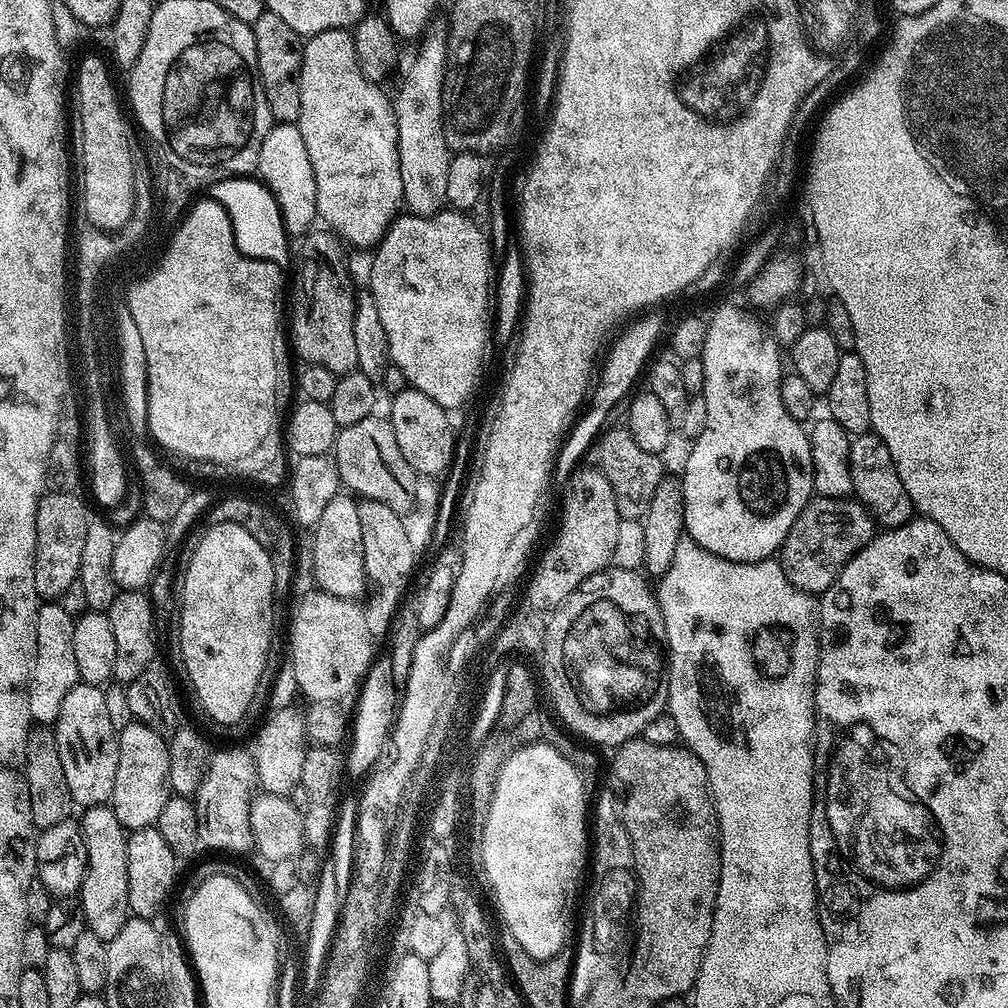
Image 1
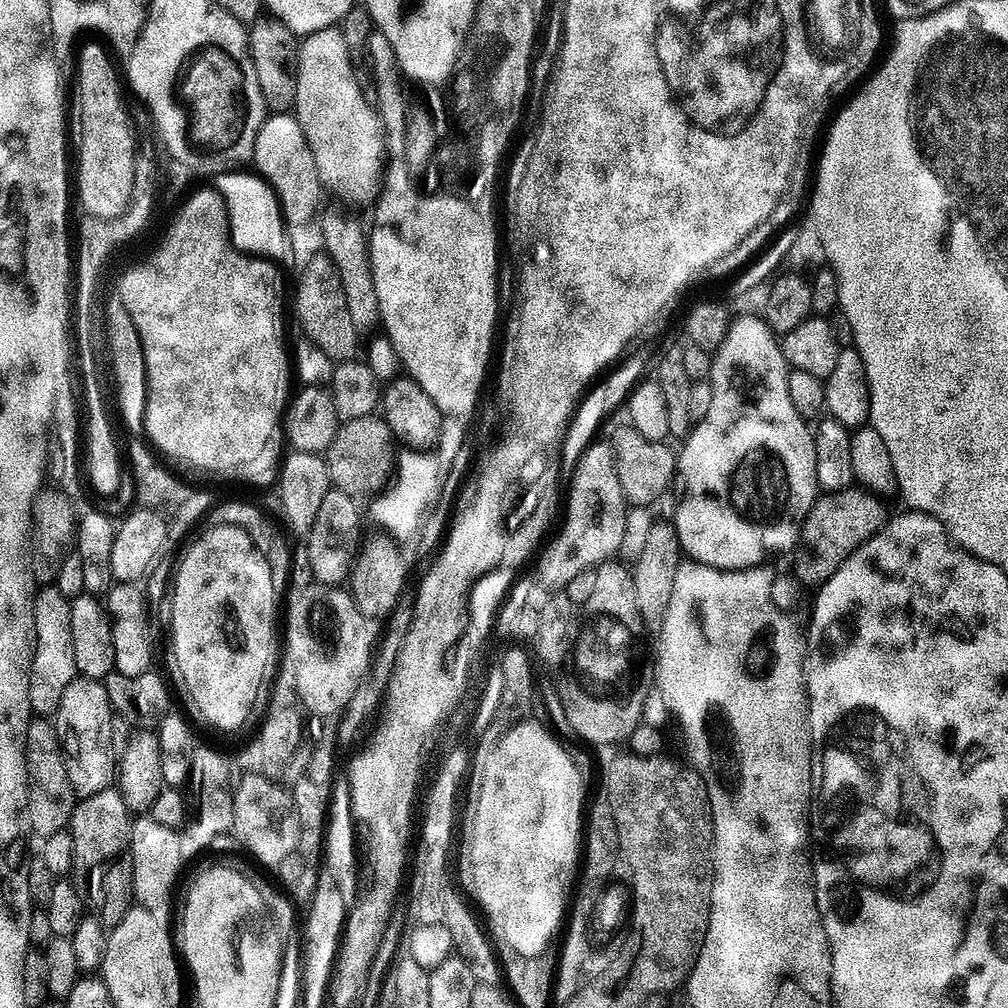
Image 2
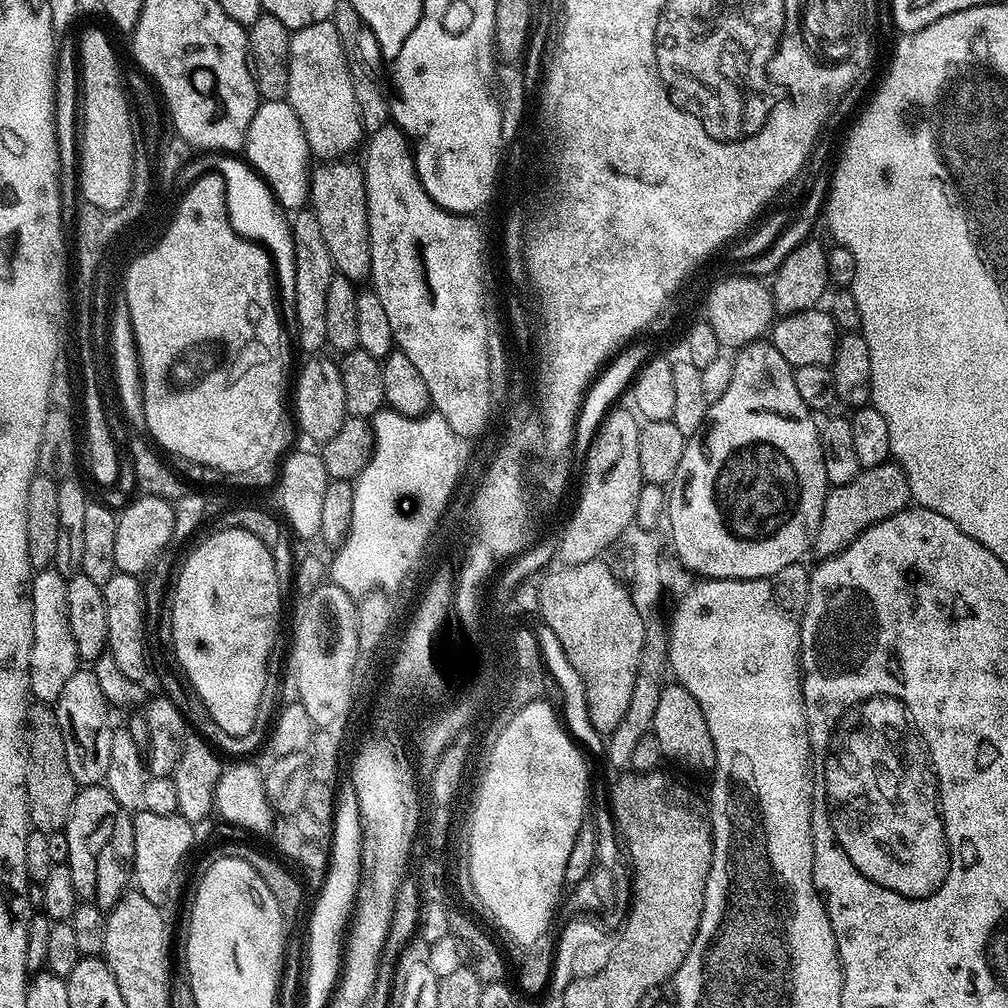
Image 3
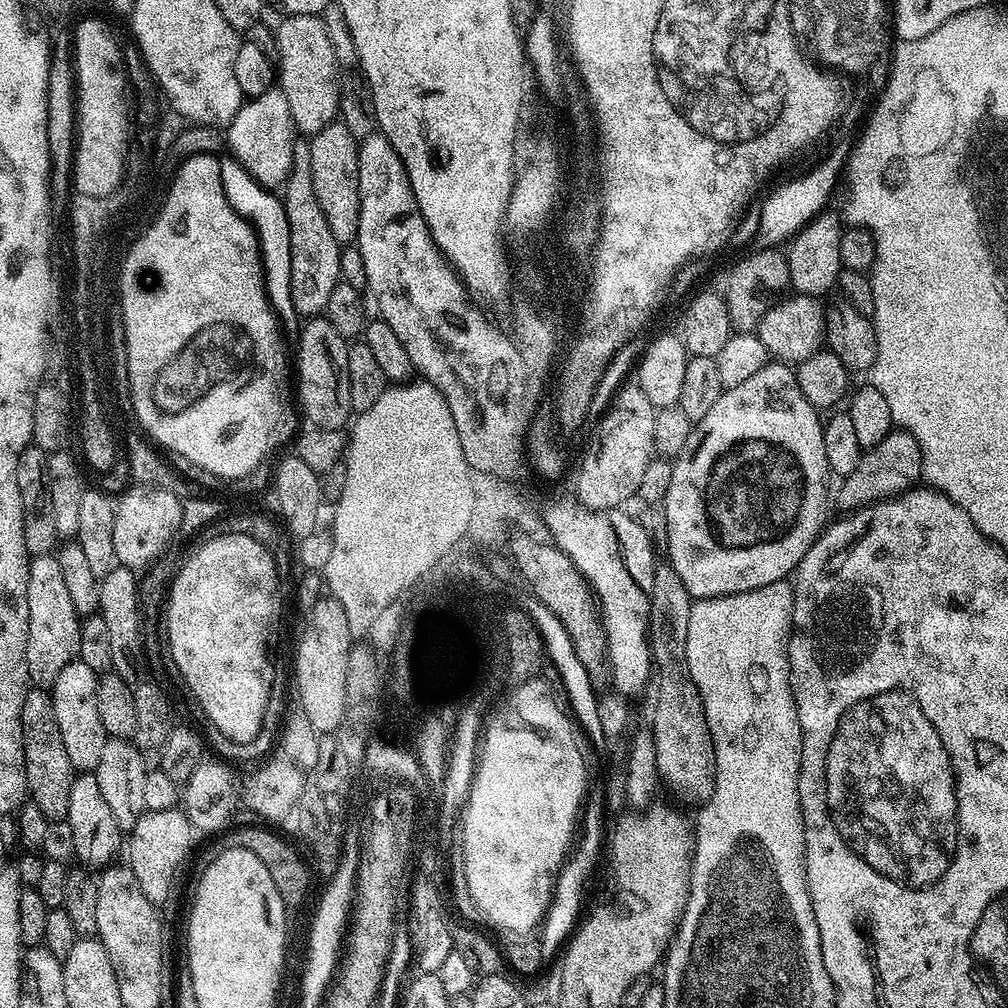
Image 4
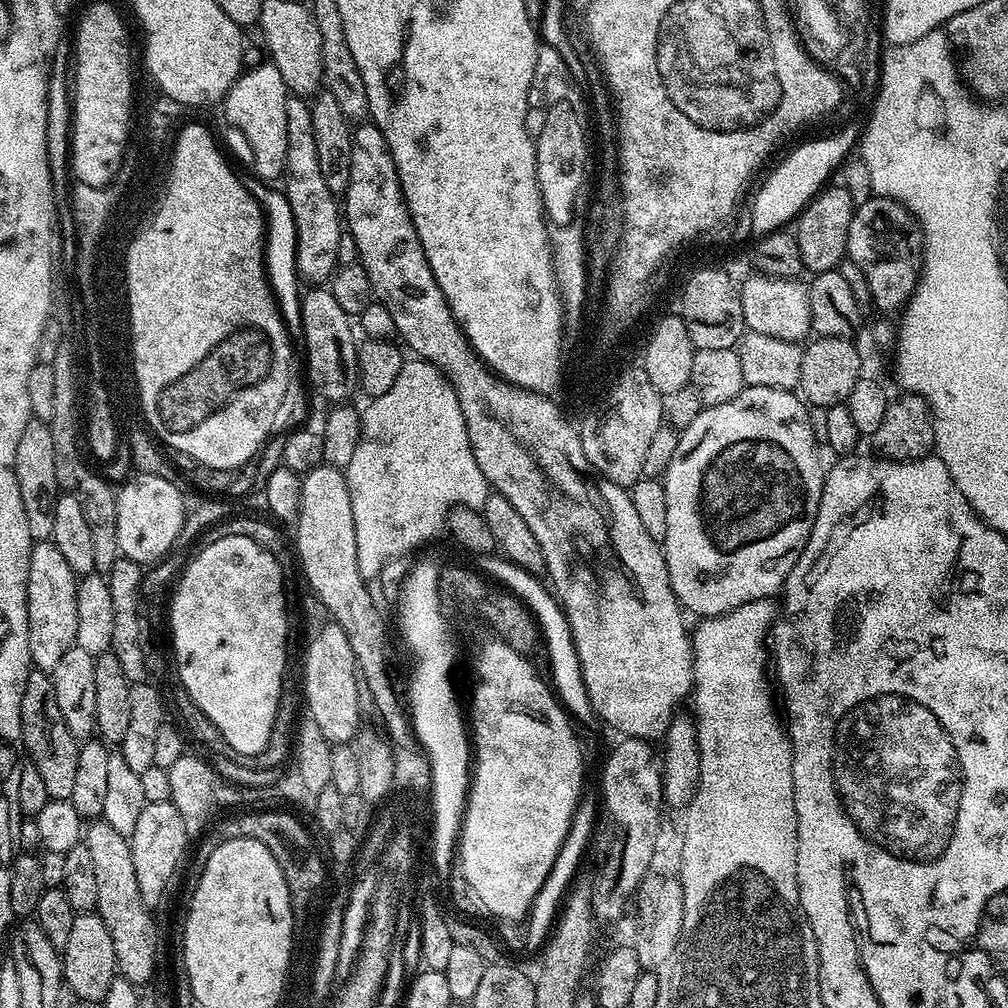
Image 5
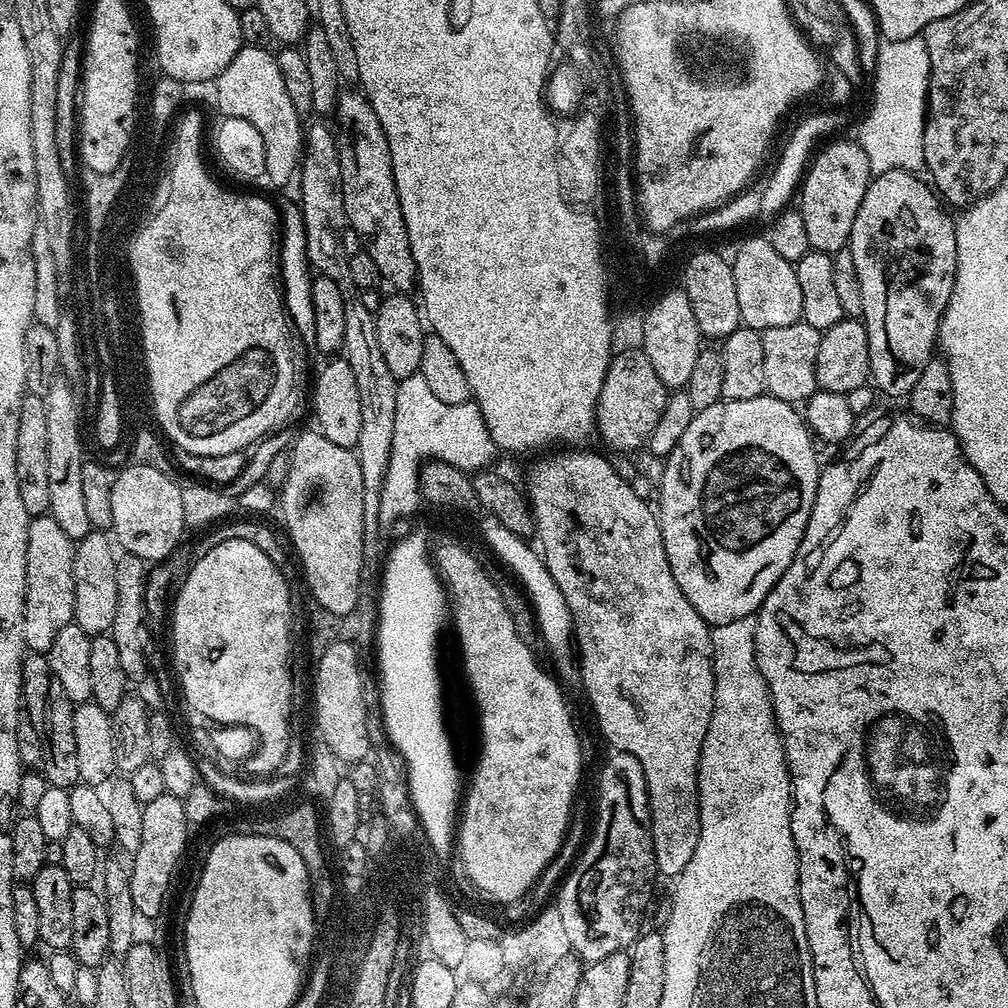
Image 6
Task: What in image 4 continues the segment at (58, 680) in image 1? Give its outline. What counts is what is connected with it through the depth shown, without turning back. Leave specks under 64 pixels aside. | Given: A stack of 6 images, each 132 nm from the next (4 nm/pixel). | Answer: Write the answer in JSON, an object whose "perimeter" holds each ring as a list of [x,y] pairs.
{"perimeter":[[[34,556],[28,565],[26,586],[28,607],[28,637],[26,638],[26,666],[33,685],[51,686],[66,670],[66,666],[80,654],[80,625],[82,617],[74,610],[74,601],[58,566],[56,556]]]}

